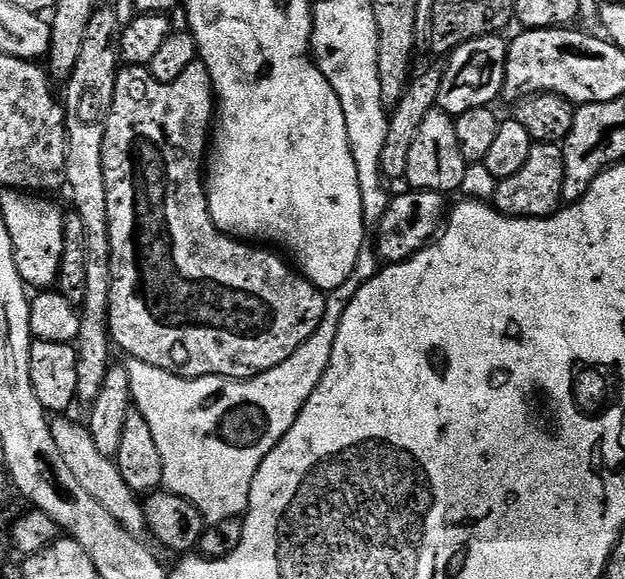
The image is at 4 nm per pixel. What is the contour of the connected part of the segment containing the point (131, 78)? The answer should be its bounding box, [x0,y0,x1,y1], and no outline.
[103,61,327,379]

